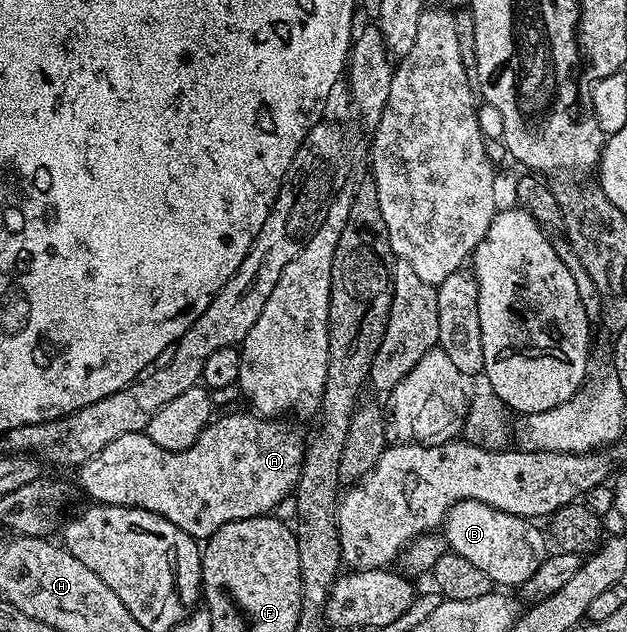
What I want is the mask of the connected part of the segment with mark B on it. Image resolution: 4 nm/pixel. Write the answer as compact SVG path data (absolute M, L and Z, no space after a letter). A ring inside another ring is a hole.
M466 500L458 501L446 514L442 534L451 553L480 568L491 583L516 588L527 582L548 557L547 537L537 526L531 519L500 512L482 501Z

